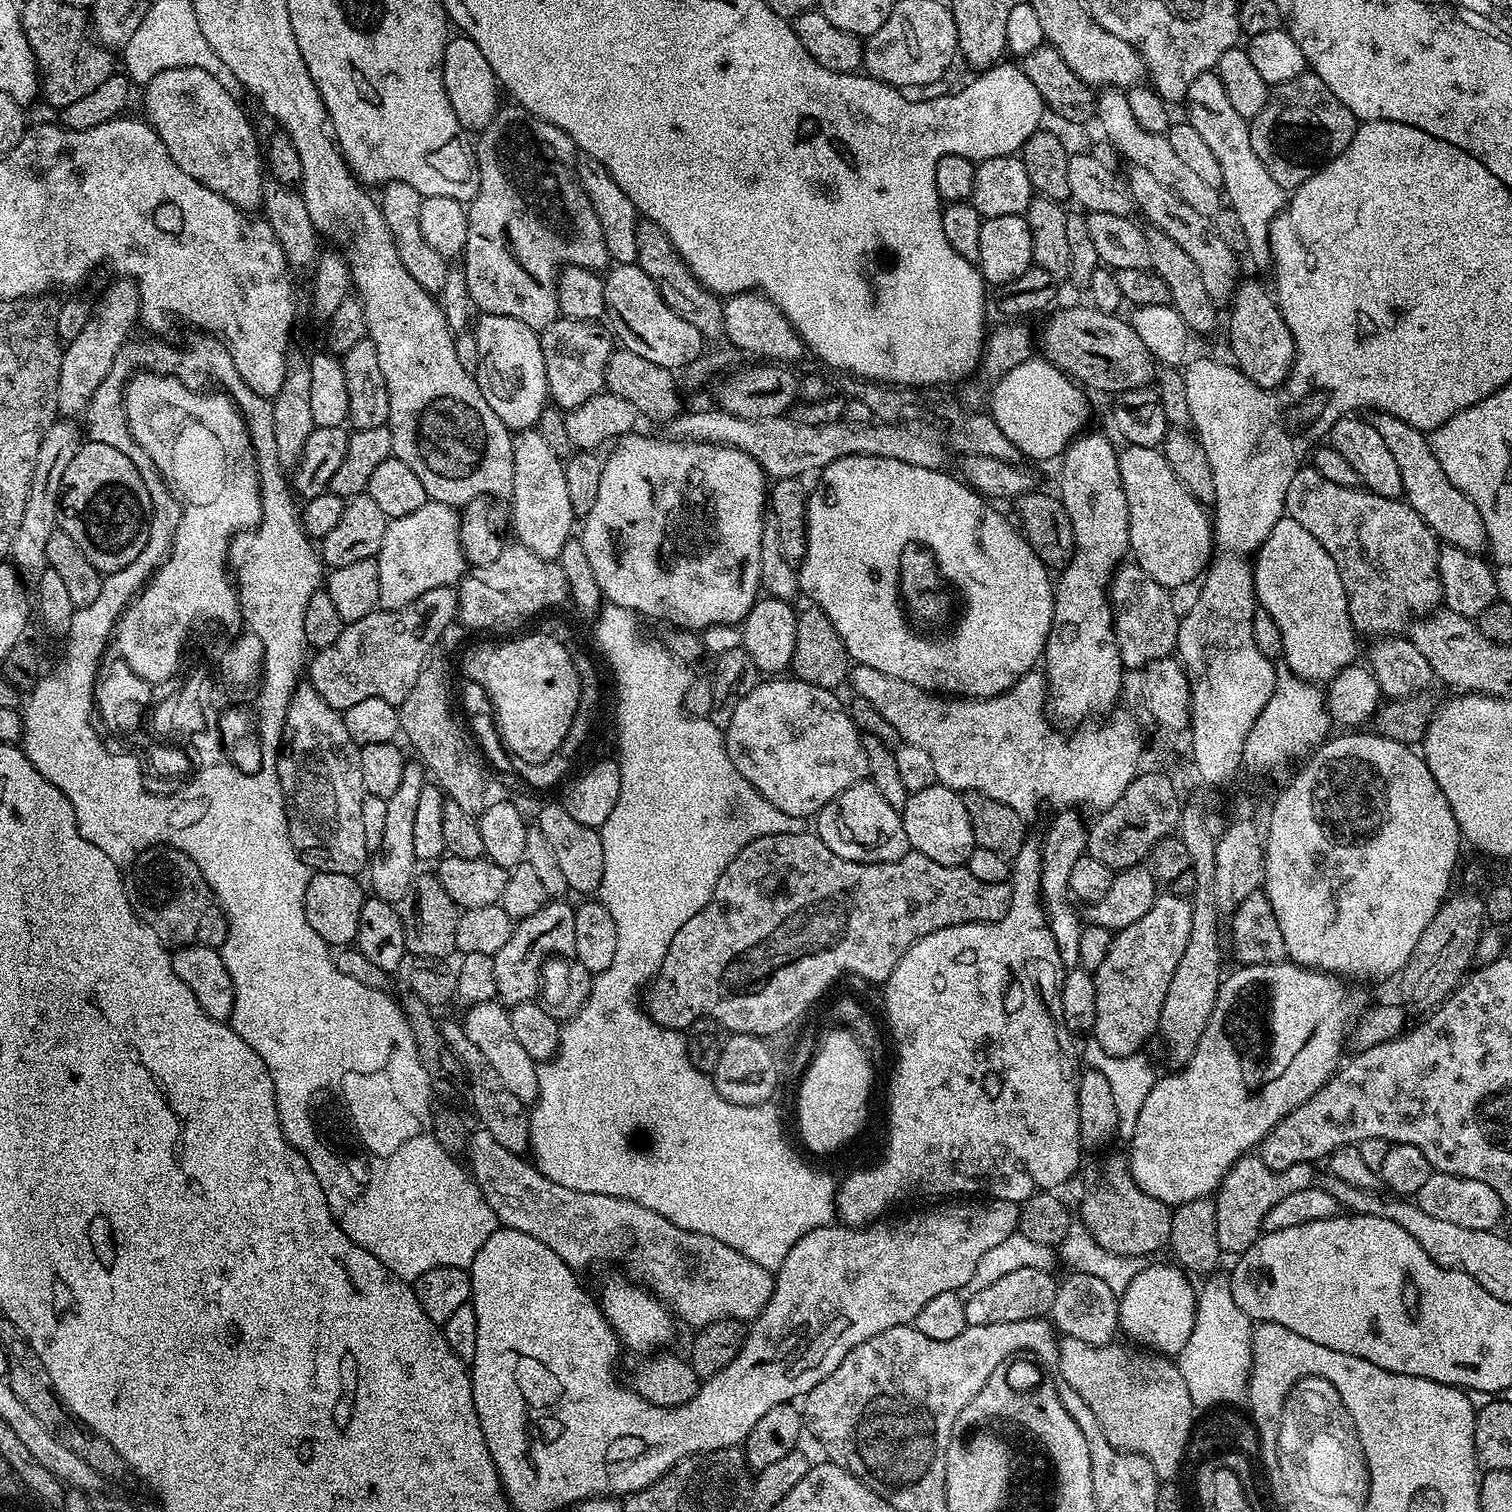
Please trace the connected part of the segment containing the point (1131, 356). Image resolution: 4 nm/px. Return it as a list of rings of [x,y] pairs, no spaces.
[[[1060,308],[1044,324],[1044,333],[1039,333],[1038,340],[1044,343],[1043,359],[1050,361],[1055,368],[1062,370],[1067,376],[1072,377],[1077,384],[1085,389],[1097,388],[1100,392],[1119,394],[1126,390],[1147,388],[1155,381],[1158,371],[1158,361],[1146,350],[1146,342],[1138,338],[1123,315],[1111,312],[1099,312],[1096,308]]]

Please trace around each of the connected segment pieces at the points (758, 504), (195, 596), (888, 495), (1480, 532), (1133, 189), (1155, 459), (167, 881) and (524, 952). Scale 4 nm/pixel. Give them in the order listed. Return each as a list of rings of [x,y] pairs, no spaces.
[[[629,434],[621,436],[619,440],[611,445],[612,453],[603,457],[604,465],[602,466],[602,482],[598,486],[598,499],[595,500],[590,514],[583,517],[582,527],[579,529],[578,537],[585,547],[586,555],[590,560],[591,569],[594,570],[594,576],[597,578],[598,586],[603,592],[603,599],[610,604],[617,604],[625,607],[626,610],[639,614],[641,617],[649,616],[652,620],[665,620],[671,627],[676,630],[703,630],[708,627],[718,626],[719,624],[739,625],[746,618],[746,614],[757,602],[761,595],[760,587],[760,547],[762,546],[762,522],[766,515],[766,477],[764,471],[758,466],[758,462],[754,462],[754,458],[750,458],[750,454],[746,454],[737,448],[730,448],[725,444],[705,444],[701,440],[677,440],[675,438],[663,438],[659,440],[656,436],[636,436],[637,434]]]
[[[138,372],[129,380],[125,390],[132,390],[132,398],[142,396],[138,402],[143,408],[136,409],[136,416],[145,416],[144,428],[133,428],[129,435],[137,447],[143,449],[148,440],[154,440],[154,446],[172,456],[184,440],[184,428],[192,432],[192,458],[188,464],[178,464],[178,460],[160,460],[156,468],[164,477],[165,484],[171,489],[177,509],[181,513],[179,524],[172,539],[172,550],[168,556],[168,568],[160,574],[160,579],[149,588],[148,596],[140,600],[136,608],[126,615],[117,627],[120,647],[128,662],[148,679],[161,680],[170,678],[175,671],[176,652],[180,649],[180,640],[184,637],[184,628],[201,617],[216,617],[223,620],[228,628],[237,626],[235,600],[231,588],[224,579],[223,559],[228,556],[231,539],[237,532],[251,531],[261,520],[260,475],[257,473],[256,455],[253,453],[252,440],[248,429],[235,404],[224,392],[196,392],[185,381],[172,376],[162,376],[155,372]]]
[[[847,456],[827,464],[819,473],[820,481],[816,489],[808,492],[808,549],[804,560],[798,565],[800,592],[808,595],[812,599],[809,601],[824,611],[830,622],[834,622],[834,630],[838,630],[846,646],[849,661],[871,666],[894,678],[902,678],[902,682],[910,682],[925,688],[927,692],[947,694],[953,698],[985,700],[988,696],[999,696],[1014,686],[1014,682],[1033,671],[1043,657],[1044,643],[1048,640],[1052,625],[1054,584],[1051,579],[1048,581],[1049,569],[1034,554],[1017,525],[996,509],[999,507],[969,488],[963,479],[955,475],[947,476],[946,473],[944,470],[910,466],[894,458],[877,456]]]
[[[1376,412],[1371,421],[1374,430],[1378,430],[1378,435],[1386,441],[1394,462],[1398,462],[1404,487],[1403,499],[1407,504],[1428,523],[1430,530],[1444,544],[1453,544],[1467,552],[1483,553],[1488,544],[1488,535],[1482,514],[1478,514],[1478,506],[1474,506],[1474,502],[1462,494],[1462,490],[1458,490],[1450,478],[1446,478],[1446,470],[1442,470],[1438,458],[1434,458],[1431,439],[1400,418],[1394,418],[1394,414]]]
[[[1129,167],[1127,171],[1128,194],[1132,197],[1132,203],[1138,212],[1140,208],[1141,214],[1152,220],[1148,221],[1151,227],[1161,228],[1170,238],[1174,238],[1174,242],[1178,242],[1178,246],[1182,246],[1182,250],[1186,250],[1186,254],[1190,254],[1194,266],[1198,266],[1198,274],[1202,274],[1206,294],[1210,294],[1212,300],[1231,301],[1232,293],[1236,291],[1236,285],[1242,276],[1240,264],[1236,261],[1239,260],[1238,253],[1230,250],[1230,246],[1226,246],[1226,242],[1218,238],[1215,223],[1209,217],[1198,214],[1198,210],[1186,206],[1182,198],[1166,190],[1166,186],[1162,186],[1162,182],[1157,182],[1147,170]]]
[[[1130,444],[1121,447],[1118,455],[1122,490],[1126,490],[1126,506],[1130,506],[1128,547],[1134,563],[1154,582],[1177,590],[1199,577],[1212,559],[1214,529],[1209,509],[1178,482],[1160,448]]]
[[[146,848],[130,865],[124,881],[130,906],[140,921],[168,946],[201,944],[219,950],[228,936],[228,920],[198,866],[177,848]]]
[[[564,898],[549,899],[547,904],[538,910],[538,914],[530,914],[530,918],[519,921],[510,934],[510,942],[502,946],[494,956],[494,978],[496,979],[496,995],[505,1005],[515,1006],[535,1001],[541,995],[541,972],[543,964],[552,957],[571,957],[576,951],[574,946],[574,918],[576,908],[568,905]]]

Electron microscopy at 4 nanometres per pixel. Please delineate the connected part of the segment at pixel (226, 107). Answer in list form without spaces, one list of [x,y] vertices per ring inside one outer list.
[[[167,68],[156,72],[142,91],[143,115],[179,168],[234,206],[245,210],[261,207],[266,183],[261,143],[256,142],[241,101],[231,96],[214,74],[201,68]]]

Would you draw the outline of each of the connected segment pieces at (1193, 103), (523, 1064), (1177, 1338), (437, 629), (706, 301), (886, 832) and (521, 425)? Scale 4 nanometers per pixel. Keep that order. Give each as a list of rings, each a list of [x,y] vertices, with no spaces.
[[[1215,71],[1198,74],[1198,78],[1190,82],[1186,107],[1186,123],[1198,130],[1206,146],[1210,146],[1214,158],[1218,158],[1224,183],[1222,192],[1226,197],[1227,207],[1232,208],[1234,214],[1238,214],[1238,219],[1246,230],[1247,255],[1252,256],[1258,267],[1269,267],[1272,259],[1272,247],[1268,244],[1270,226],[1272,219],[1286,207],[1286,189],[1278,186],[1274,178],[1270,178],[1266,166],[1262,166],[1258,154],[1254,154],[1254,146],[1250,146],[1249,117],[1234,110],[1234,105],[1226,94],[1226,86]]]
[[[487,1000],[481,1004],[473,1004],[467,1009],[468,1012],[462,1016],[462,1023],[466,1030],[466,1038],[486,1054],[490,1066],[500,1075],[502,1082],[514,1093],[525,1106],[531,1105],[538,1096],[538,1064],[526,1054],[525,1048],[519,1044],[517,1036],[514,1035],[514,1026],[510,1026],[508,1017],[509,1009],[503,1003],[496,1000]]]
[[[1148,1264],[1145,1265],[1141,1271],[1136,1275],[1132,1281],[1129,1282],[1129,1285],[1120,1294],[1119,1297],[1119,1322],[1120,1322],[1120,1329],[1123,1335],[1127,1335],[1130,1339],[1134,1340],[1133,1343],[1137,1345],[1149,1348],[1151,1351],[1161,1355],[1167,1356],[1176,1356],[1179,1355],[1180,1351],[1182,1350],[1183,1346],[1186,1346],[1186,1341],[1190,1338],[1190,1334],[1193,1333],[1193,1326],[1194,1326],[1194,1318],[1196,1317],[1196,1288],[1195,1285],[1193,1286],[1190,1284],[1189,1280],[1191,1280],[1177,1265],[1171,1264]]]
[[[438,586],[434,590],[426,590],[426,594],[418,594],[414,602],[402,606],[398,610],[377,610],[366,614],[366,618],[358,618],[358,622],[345,624],[342,634],[338,634],[330,646],[319,649],[316,657],[311,657],[306,668],[306,680],[330,702],[330,706],[346,709],[363,702],[366,698],[386,698],[386,702],[399,706],[406,694],[414,690],[414,682],[418,682],[418,670],[422,670],[422,662],[429,652],[437,647],[436,639],[457,619],[460,597],[452,586]]]
[[[643,218],[637,219],[636,241],[638,242],[636,263],[652,279],[654,286],[658,286],[666,306],[670,306],[670,310],[674,310],[678,318],[686,318],[686,322],[690,322],[690,326],[694,326],[694,330],[698,330],[705,338],[723,337],[721,297],[715,292],[708,291],[702,286],[702,282],[698,282],[698,278],[694,278],[690,266],[686,266],[686,262],[678,254],[674,242],[670,242],[670,238],[662,230],[662,226]]]
[[[865,778],[858,781],[857,784],[851,784],[846,790],[842,790],[842,794],[838,794],[838,798],[834,798],[830,802],[826,802],[826,806],[822,806],[822,810],[814,817],[814,823],[816,823],[814,832],[822,842],[826,842],[826,846],[830,846],[830,850],[834,850],[834,854],[838,854],[838,858],[867,864],[894,862],[905,856],[910,850],[900,813],[901,809],[890,806],[890,802],[886,802],[886,798],[882,798],[882,794],[878,794],[872,781]]]
[[[487,314],[479,318],[481,320],[477,324],[475,321],[474,324],[474,335],[478,344],[478,368],[475,377],[486,402],[490,402],[490,410],[494,410],[498,418],[502,418],[509,430],[536,428],[540,415],[550,400],[546,382],[546,362],[542,358],[542,346],[537,329],[518,322],[518,318]]]

